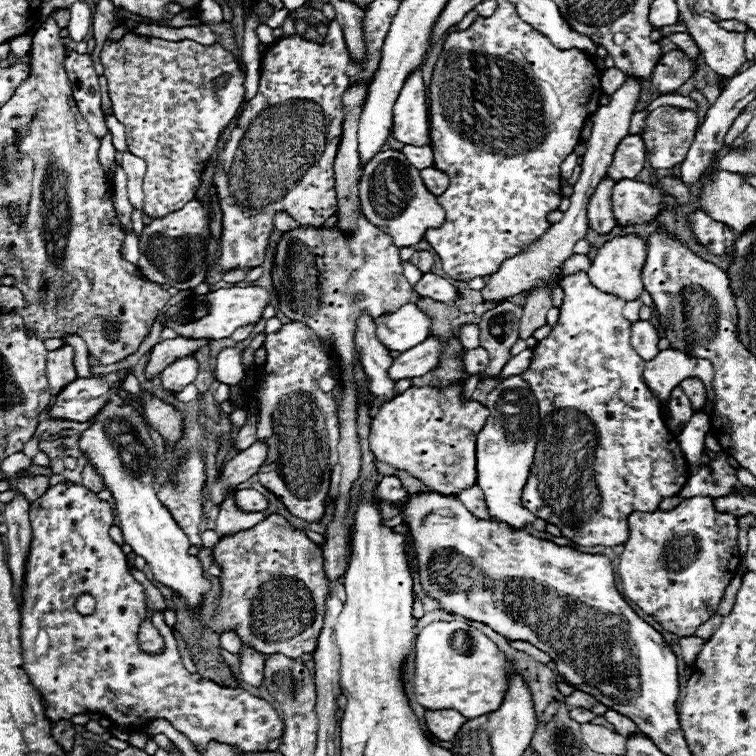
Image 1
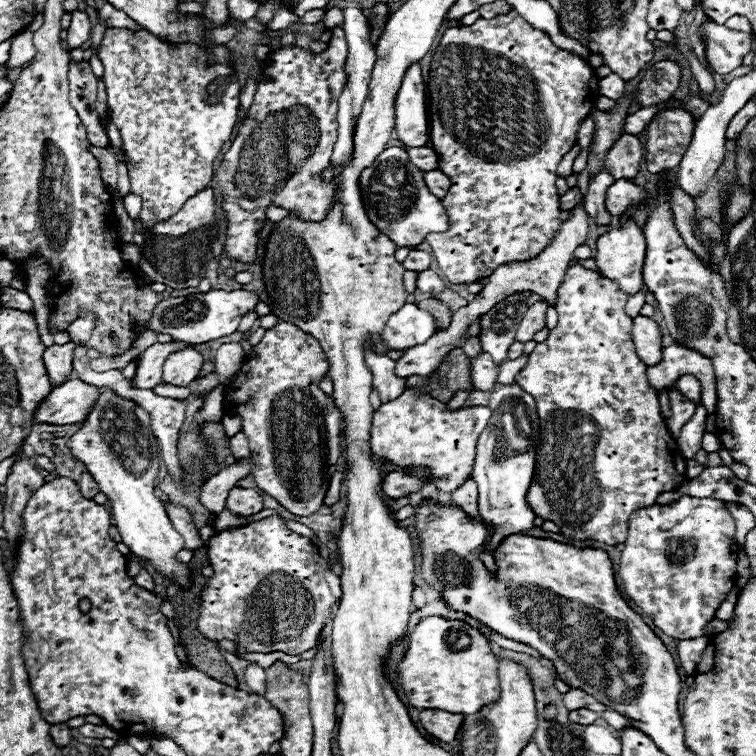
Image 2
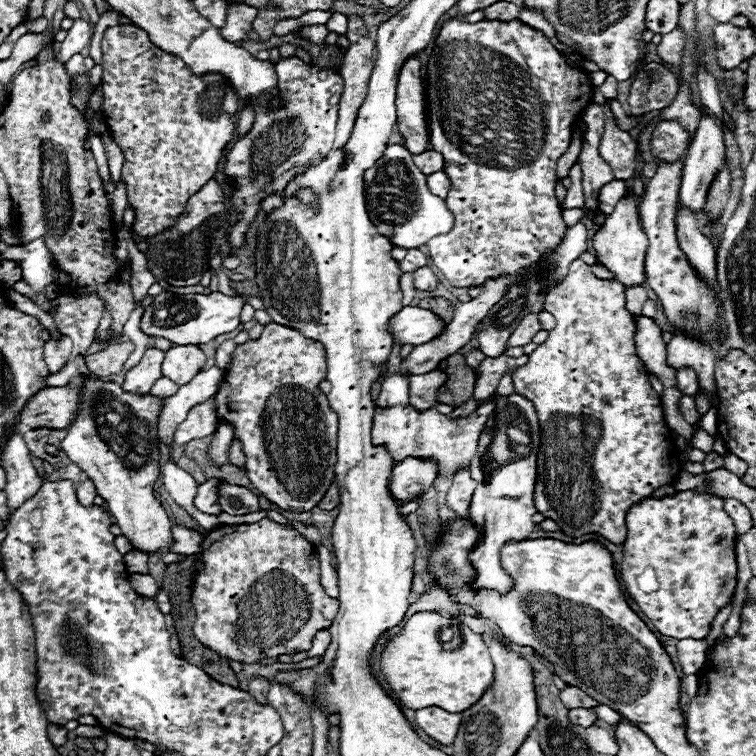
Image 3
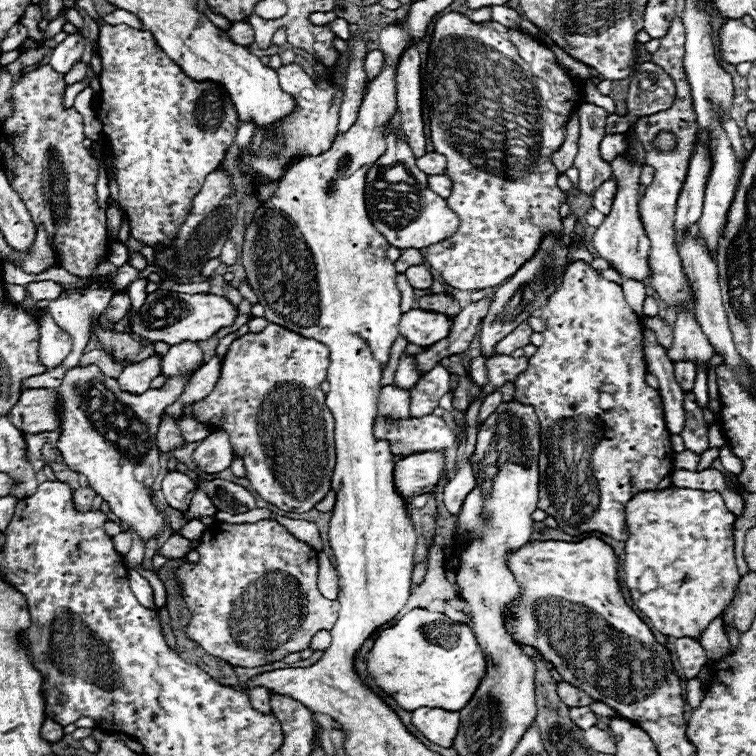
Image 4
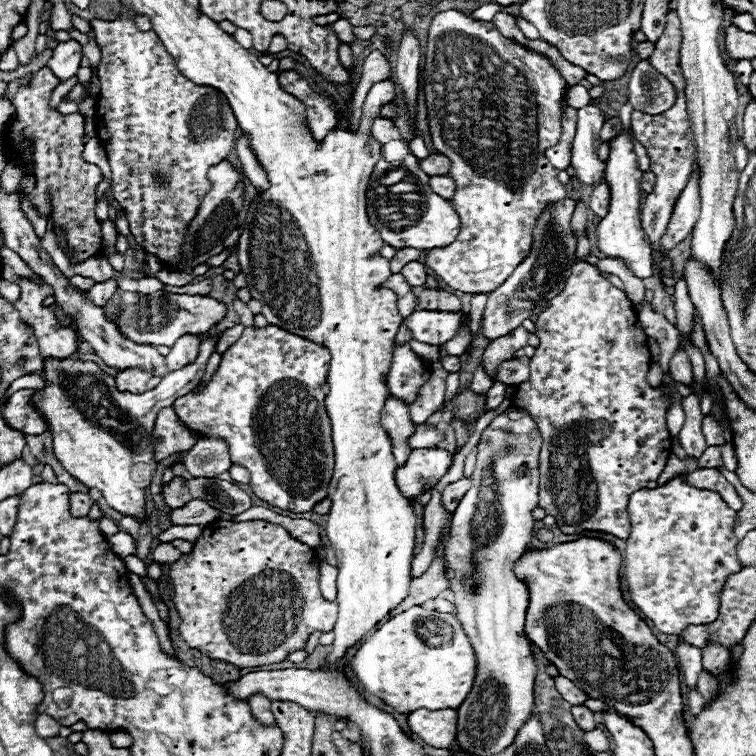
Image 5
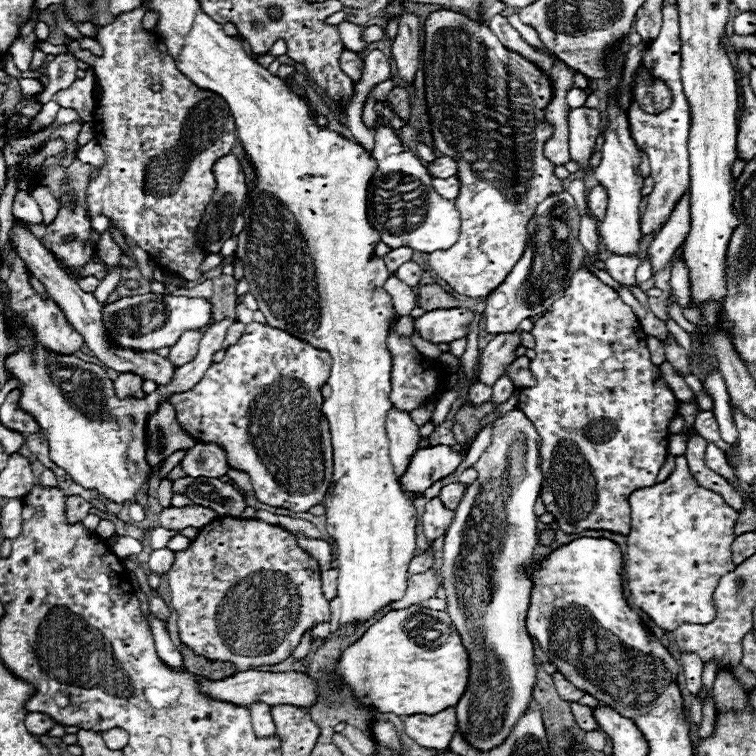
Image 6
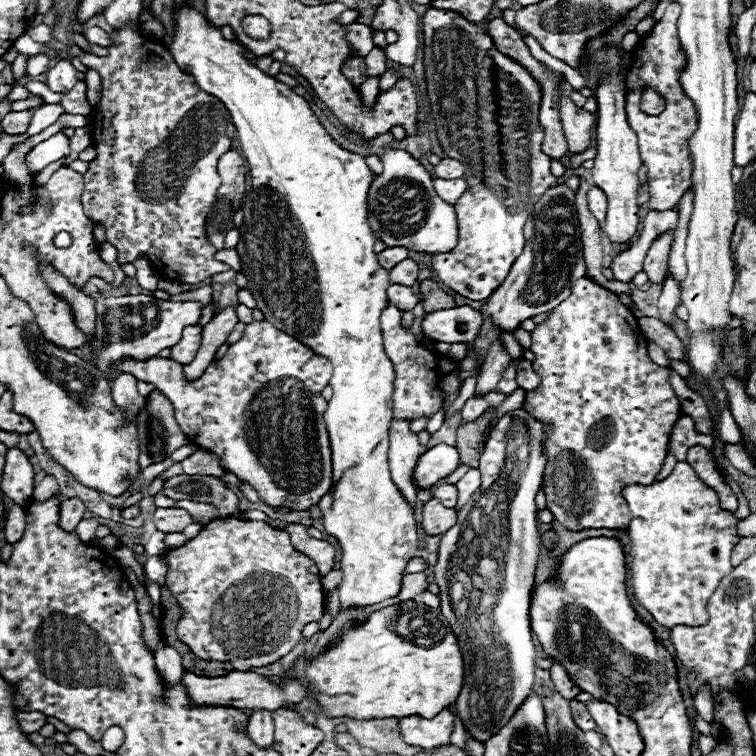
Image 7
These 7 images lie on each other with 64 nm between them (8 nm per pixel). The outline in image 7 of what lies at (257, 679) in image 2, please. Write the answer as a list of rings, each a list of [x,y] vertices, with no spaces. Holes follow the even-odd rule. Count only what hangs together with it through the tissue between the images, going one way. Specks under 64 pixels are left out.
[[[254,710],[246,728],[250,740],[258,748],[268,748],[274,742],[274,722],[268,710]]]

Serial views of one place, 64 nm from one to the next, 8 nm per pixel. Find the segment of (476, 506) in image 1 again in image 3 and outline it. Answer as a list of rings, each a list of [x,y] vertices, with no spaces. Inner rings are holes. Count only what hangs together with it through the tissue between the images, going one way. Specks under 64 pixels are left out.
[[[462,468],[452,478],[452,484],[450,484],[448,494],[446,494],[446,506],[454,514],[458,514],[460,518],[468,516],[468,506],[470,506],[470,498],[474,494],[474,488],[476,488],[476,482],[472,480],[470,470],[468,468]]]

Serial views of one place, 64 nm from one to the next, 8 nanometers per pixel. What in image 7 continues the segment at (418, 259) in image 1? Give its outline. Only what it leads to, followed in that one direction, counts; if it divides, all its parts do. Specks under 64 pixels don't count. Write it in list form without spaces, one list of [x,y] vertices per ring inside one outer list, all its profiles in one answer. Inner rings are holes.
[[[394,246],[394,248],[386,248],[382,252],[378,252],[378,264],[386,270],[394,268],[400,260],[406,260],[408,258],[408,250],[406,248],[400,248],[400,246]]]

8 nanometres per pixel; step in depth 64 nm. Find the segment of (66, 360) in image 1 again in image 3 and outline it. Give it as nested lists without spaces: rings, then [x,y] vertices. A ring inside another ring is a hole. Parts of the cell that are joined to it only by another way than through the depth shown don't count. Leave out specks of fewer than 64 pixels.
[[[50,336],[44,342],[44,362],[48,364],[48,370],[50,372],[60,370],[68,360],[70,352],[72,352],[72,340],[68,336],[62,336],[62,340],[56,340],[54,336]]]

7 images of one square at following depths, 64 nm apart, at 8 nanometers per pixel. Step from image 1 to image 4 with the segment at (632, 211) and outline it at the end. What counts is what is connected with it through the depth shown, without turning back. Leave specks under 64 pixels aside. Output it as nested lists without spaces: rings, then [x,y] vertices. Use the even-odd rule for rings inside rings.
[[[608,180],[608,182],[600,184],[600,186],[594,190],[594,196],[592,196],[592,208],[606,216],[606,214],[610,212],[610,208],[612,208],[614,194],[616,194],[616,182]]]

